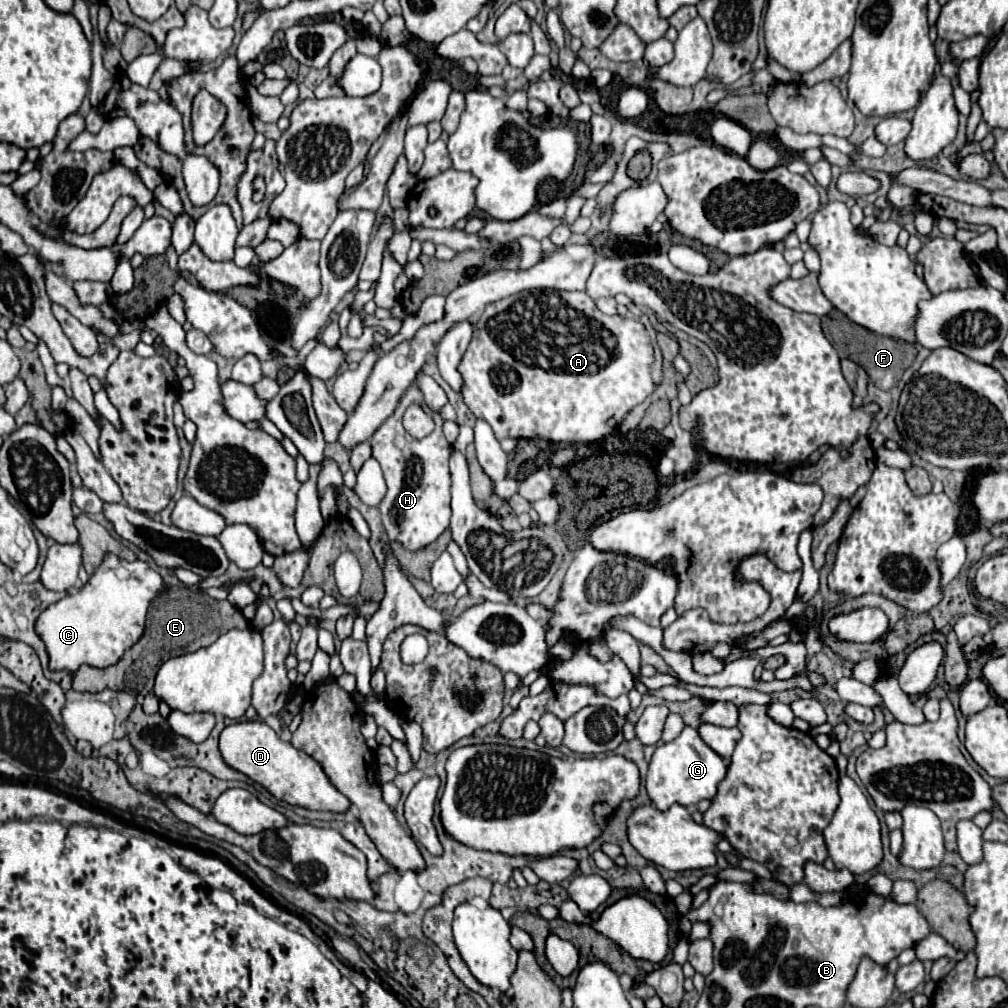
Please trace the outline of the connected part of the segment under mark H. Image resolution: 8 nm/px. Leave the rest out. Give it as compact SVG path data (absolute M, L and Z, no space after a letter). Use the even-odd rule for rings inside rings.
M411 386L403 394L397 410L379 426L379 430L373 434L369 442L373 448L373 458L381 464L387 482L387 494L379 504L387 538L391 544L399 542L401 546L405 546L405 550L423 550L425 546L429 546L429 542L435 542L449 528L451 516L449 510L451 480L447 466L451 456L451 444L443 434L443 418L437 412L429 410L429 406L423 402L423 394L415 386ZM411 404L421 406L427 414L431 414L435 422L435 430L421 440L413 438L403 428L401 422L405 410Z

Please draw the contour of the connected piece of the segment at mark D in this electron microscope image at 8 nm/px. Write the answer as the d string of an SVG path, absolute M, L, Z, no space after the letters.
M247 720L223 728L219 736L219 752L227 766L249 776L277 800L291 806L329 812L345 812L351 806L351 802L329 782L323 768L311 756L297 750L289 742L283 742L265 722Z

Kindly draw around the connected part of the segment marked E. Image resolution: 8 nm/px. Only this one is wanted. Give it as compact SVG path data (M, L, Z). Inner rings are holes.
M171 586L163 590L161 594L157 594L157 598L151 602L147 610L145 634L135 646L131 646L121 656L121 662L107 668L91 668L87 664L79 666L79 670L73 674L73 690L101 692L109 688L109 690L127 690L127 694L131 696L149 694L153 690L155 674L165 660L211 646L219 638L219 634L229 632L231 628L243 630L247 626L249 622L243 618L241 610L231 606L227 600L225 602L213 600L211 596L207 596L205 592L197 588L191 590L187 586L181 586L181 588Z

